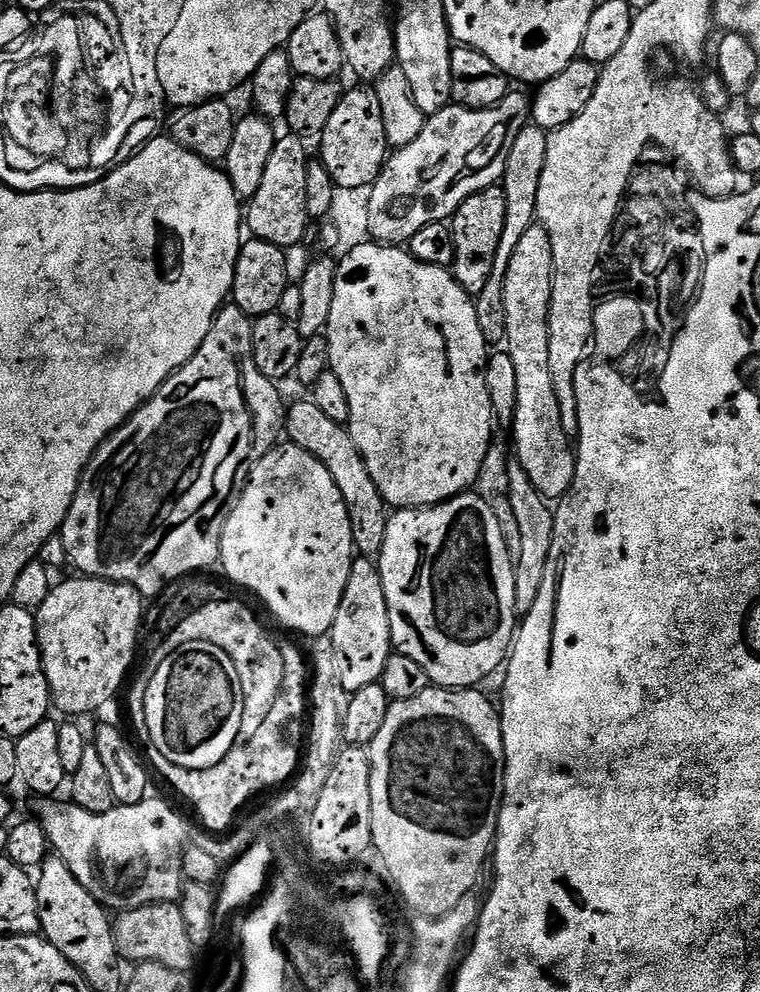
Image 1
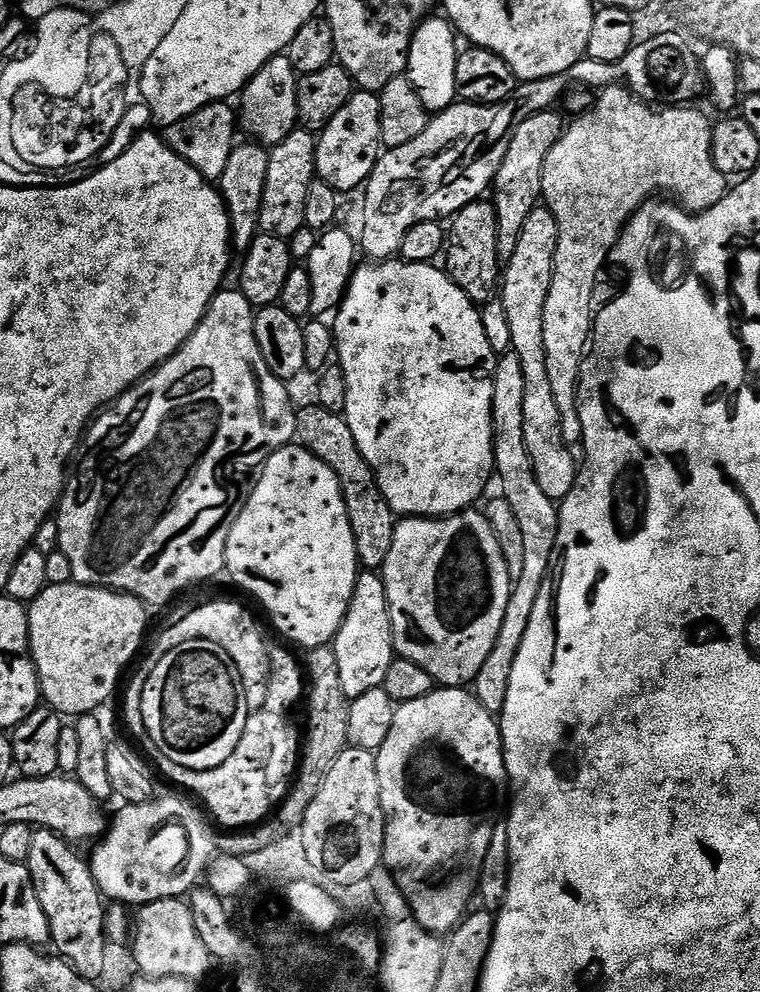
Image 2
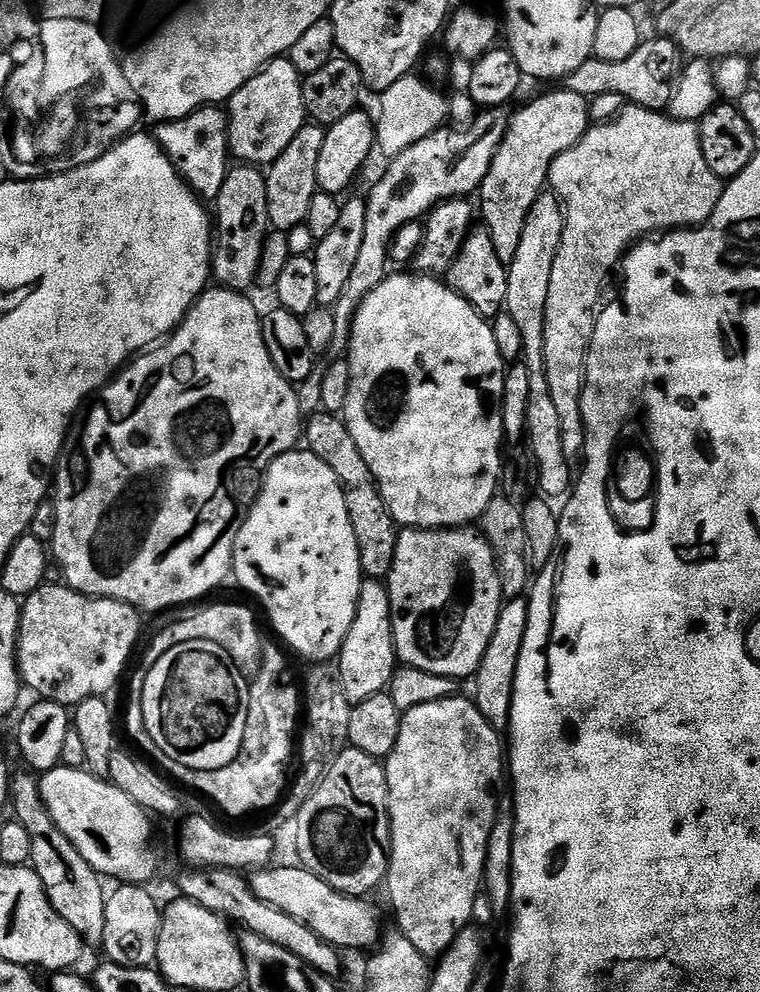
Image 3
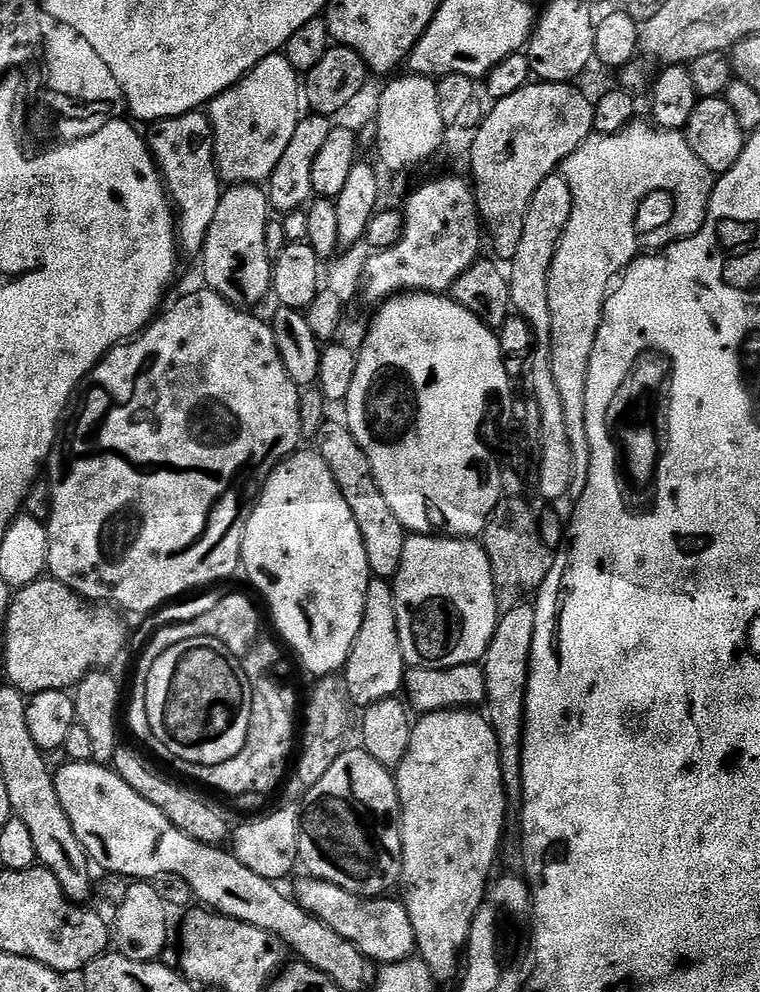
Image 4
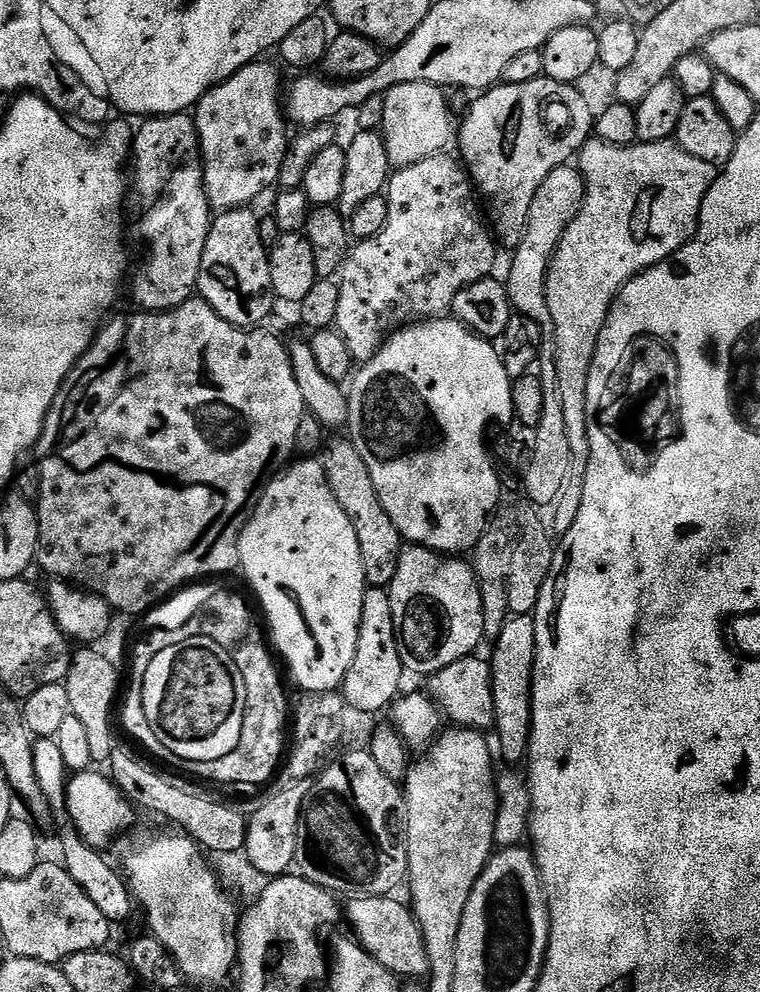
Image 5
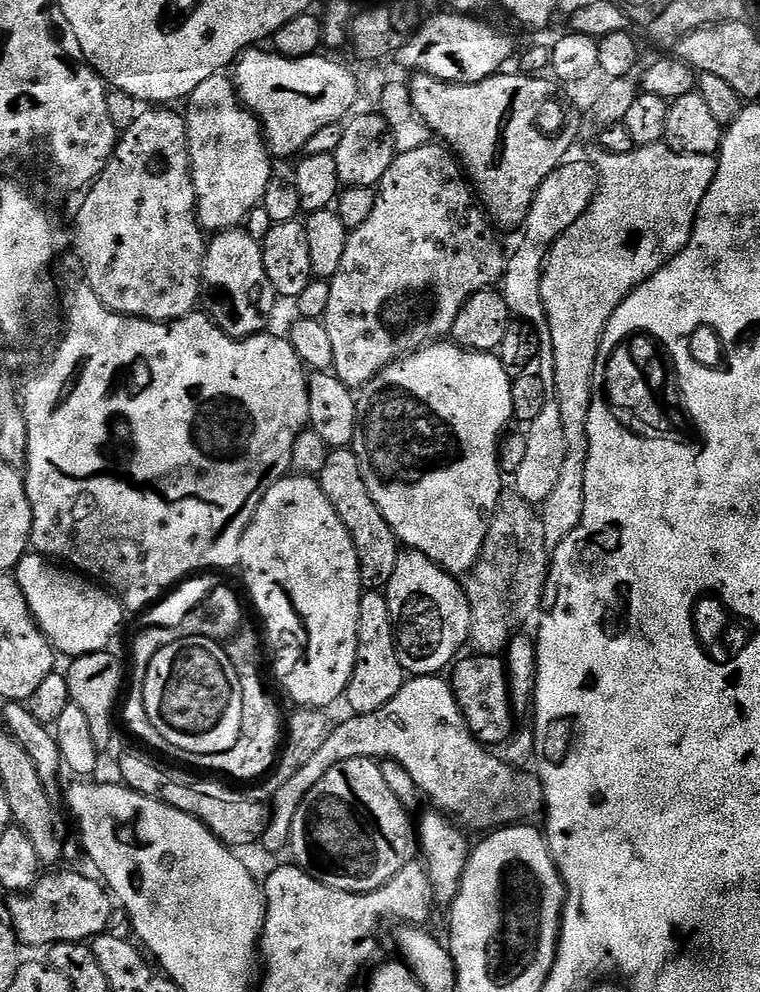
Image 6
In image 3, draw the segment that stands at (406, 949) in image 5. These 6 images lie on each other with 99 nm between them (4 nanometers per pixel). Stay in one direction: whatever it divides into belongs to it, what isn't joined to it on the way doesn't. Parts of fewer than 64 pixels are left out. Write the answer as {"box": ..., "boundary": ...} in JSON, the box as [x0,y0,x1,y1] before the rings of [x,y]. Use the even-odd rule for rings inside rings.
{"box":[251,866,381,950],"boundary":[[[303,866],[296,868],[269,867],[251,873],[252,893],[264,902],[294,917],[314,930],[323,940],[337,950],[344,948],[368,948],[372,950],[381,943],[380,912],[367,899],[347,896],[334,890],[322,878]]]}

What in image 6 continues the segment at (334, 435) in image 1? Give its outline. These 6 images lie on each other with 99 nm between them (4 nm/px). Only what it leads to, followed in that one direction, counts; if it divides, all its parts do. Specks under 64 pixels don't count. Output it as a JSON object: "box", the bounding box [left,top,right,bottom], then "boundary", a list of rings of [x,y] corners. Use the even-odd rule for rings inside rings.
{"box":[318,448,402,590],"boundary":[[[352,448],[329,451],[326,466],[322,466],[318,479],[326,498],[330,498],[330,506],[334,506],[354,542],[360,563],[361,585],[368,590],[387,589],[390,578],[394,578],[394,566],[398,566],[402,545],[386,518],[382,518],[382,510],[378,510],[374,498],[370,498],[355,451]]]}

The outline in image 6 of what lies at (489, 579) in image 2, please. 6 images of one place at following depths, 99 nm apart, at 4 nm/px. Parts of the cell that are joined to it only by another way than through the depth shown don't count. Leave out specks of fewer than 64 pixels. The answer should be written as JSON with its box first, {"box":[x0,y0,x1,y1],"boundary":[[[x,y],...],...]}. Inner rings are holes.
{"box":[386,550,472,676],"boundary":[[[404,550],[398,566],[394,566],[394,578],[390,578],[386,595],[392,627],[396,630],[396,657],[405,673],[412,676],[443,673],[443,668],[447,669],[461,655],[460,647],[469,643],[472,611],[465,585],[426,558],[426,554]]]}

